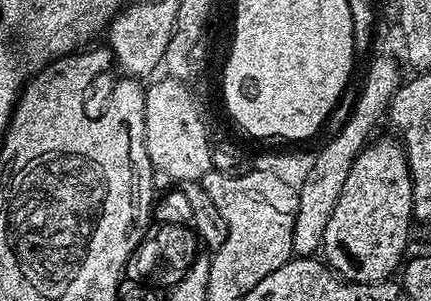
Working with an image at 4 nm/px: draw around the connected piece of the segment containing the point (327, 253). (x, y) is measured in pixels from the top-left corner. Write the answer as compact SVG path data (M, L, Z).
M398 140L374 141L364 145L353 167L349 167L349 175L345 179L345 187L341 187L337 207L333 207L333 215L329 215L329 224L325 226L321 250L322 260L339 276L357 283L388 280L392 276L391 272L400 268L404 260L403 252L407 249L407 236L411 233L411 225L413 226L415 200L407 153Z

